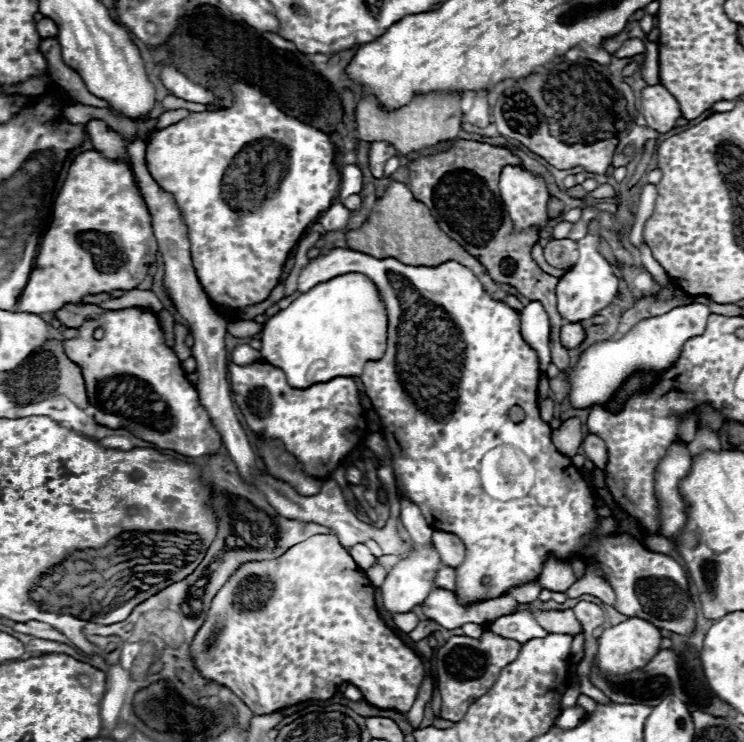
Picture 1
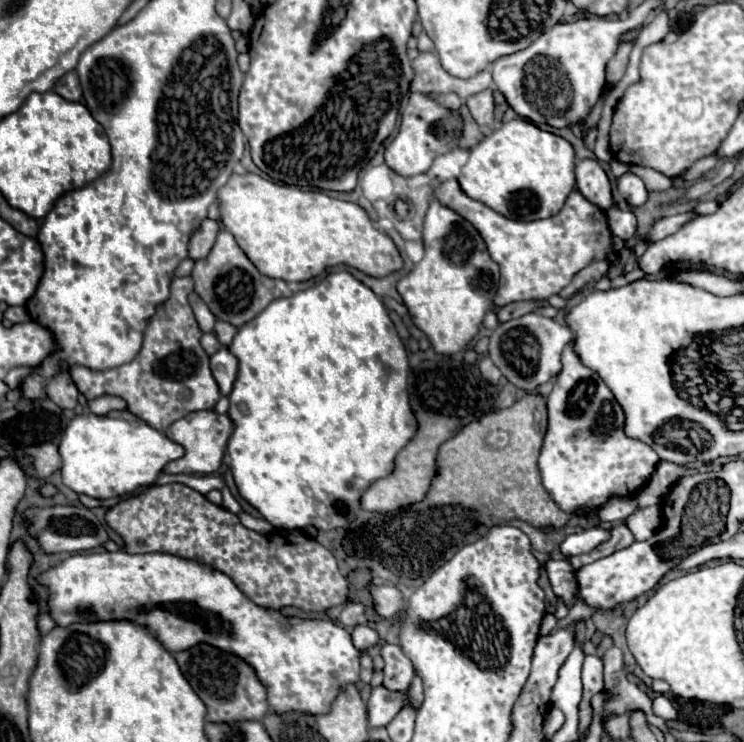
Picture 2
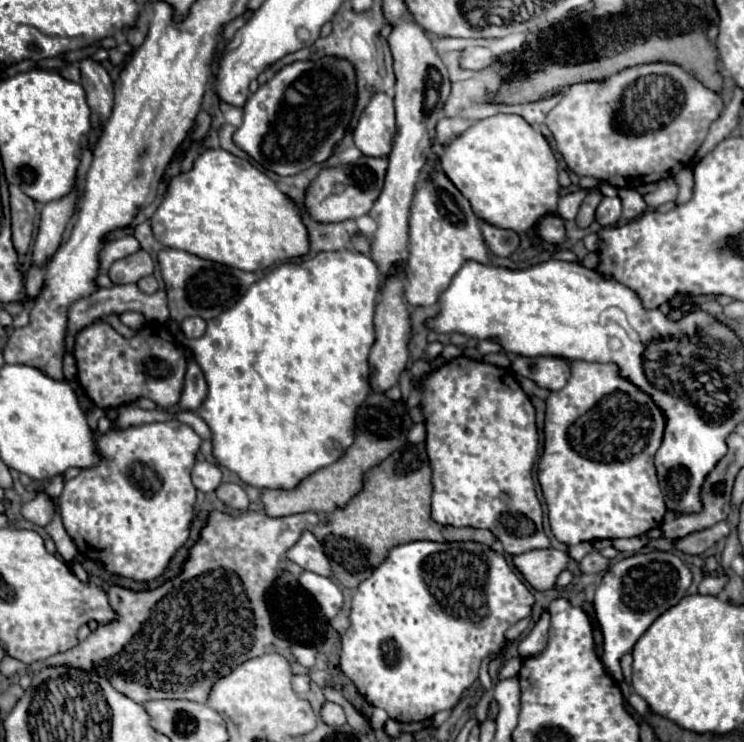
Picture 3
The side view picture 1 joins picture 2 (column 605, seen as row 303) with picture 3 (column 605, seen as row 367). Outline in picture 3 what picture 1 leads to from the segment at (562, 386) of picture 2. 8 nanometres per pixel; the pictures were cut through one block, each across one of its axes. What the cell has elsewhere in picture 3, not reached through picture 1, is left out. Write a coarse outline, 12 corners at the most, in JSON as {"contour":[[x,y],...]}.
{"contour":[[616,364],[546,400],[538,482],[558,542],[666,514],[664,416]]}

